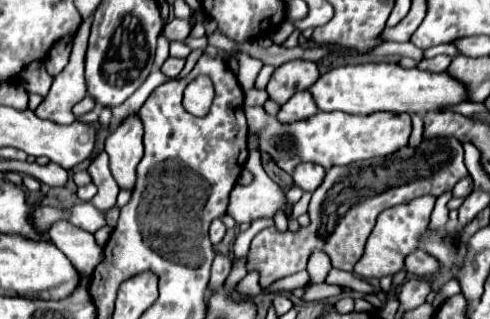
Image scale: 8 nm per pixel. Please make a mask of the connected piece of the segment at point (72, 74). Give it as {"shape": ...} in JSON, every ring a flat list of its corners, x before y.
{"shape":[[87,17,81,23,79,31,73,37,69,65,57,77,53,77,53,85,49,89,49,95,35,109,35,115,39,119,49,119,57,125,69,125,75,121,71,107,77,105,87,95,87,87,83,83,83,55,87,51,87,37,89,37,91,19,93,17]]}

